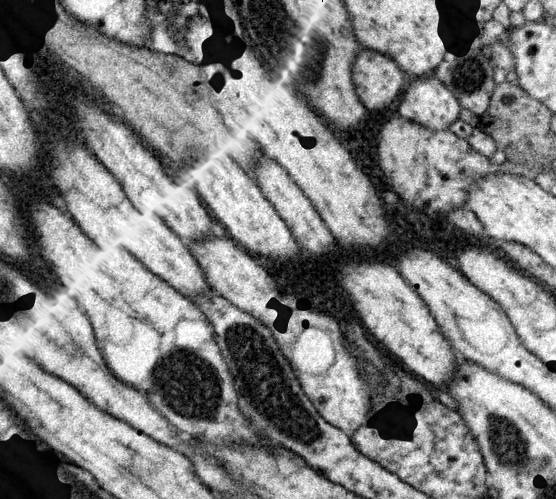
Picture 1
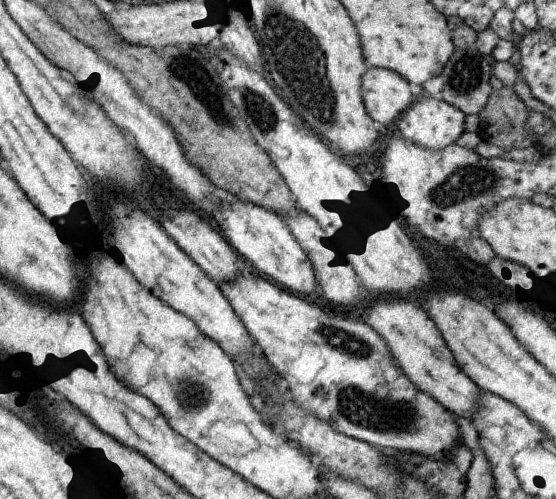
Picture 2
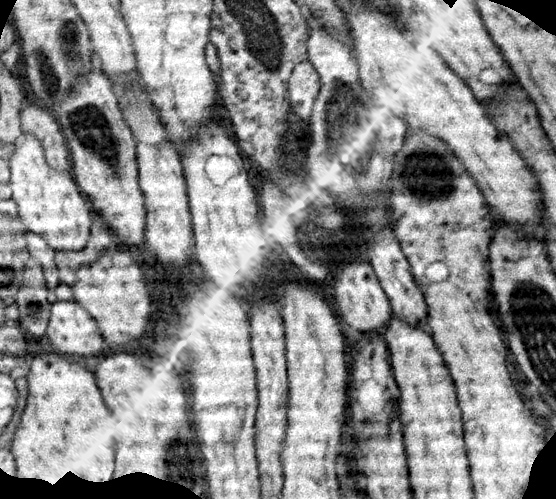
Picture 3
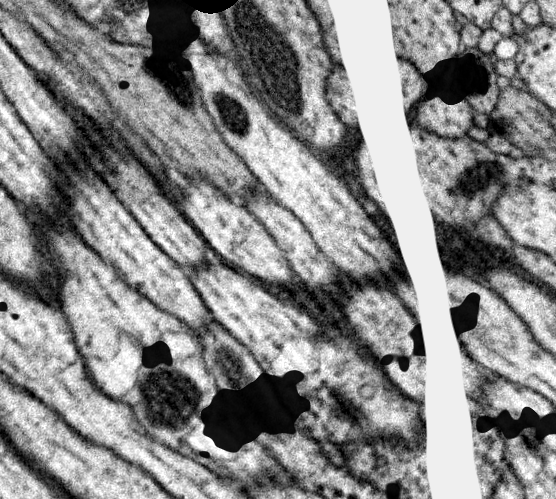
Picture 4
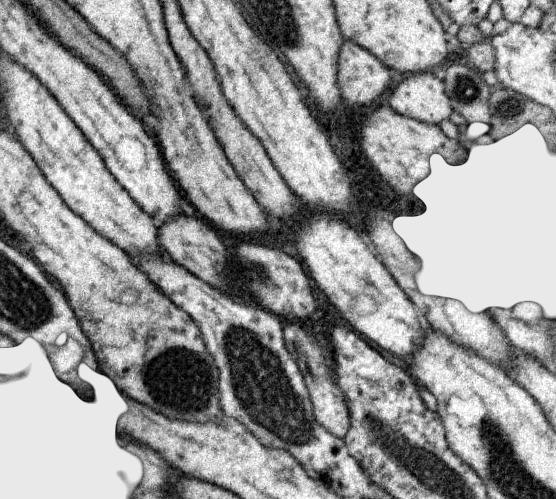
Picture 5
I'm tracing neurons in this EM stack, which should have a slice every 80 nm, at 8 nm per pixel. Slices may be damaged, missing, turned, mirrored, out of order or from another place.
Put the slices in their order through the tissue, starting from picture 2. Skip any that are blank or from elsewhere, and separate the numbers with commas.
2, 4, 1, 5, 3

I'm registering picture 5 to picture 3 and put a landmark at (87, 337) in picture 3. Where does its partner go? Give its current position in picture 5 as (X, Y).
(406, 93)

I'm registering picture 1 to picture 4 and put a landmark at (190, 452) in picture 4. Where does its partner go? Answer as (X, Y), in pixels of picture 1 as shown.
(214, 442)

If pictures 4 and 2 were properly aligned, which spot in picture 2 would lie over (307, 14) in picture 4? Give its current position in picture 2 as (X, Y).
(337, 7)

